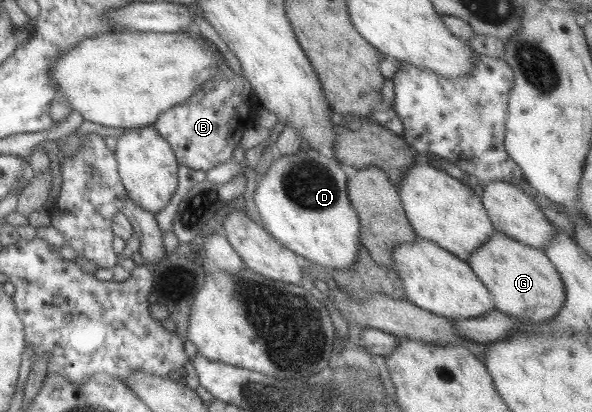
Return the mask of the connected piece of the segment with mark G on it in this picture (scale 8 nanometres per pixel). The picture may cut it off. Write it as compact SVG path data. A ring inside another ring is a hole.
M494 231L492 236L474 251L467 261L471 271L481 280L494 301L494 309L529 323L545 322L561 309L565 288L555 266L543 250L527 247L506 235Z

